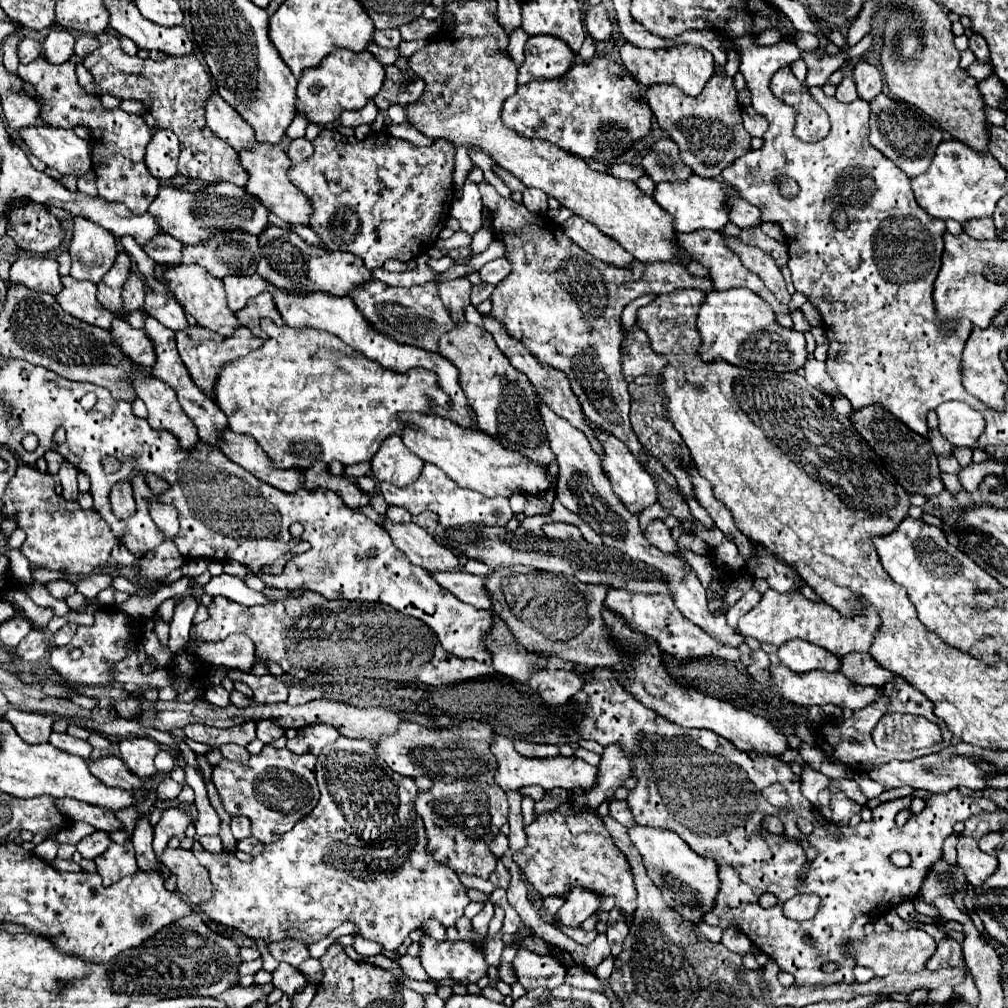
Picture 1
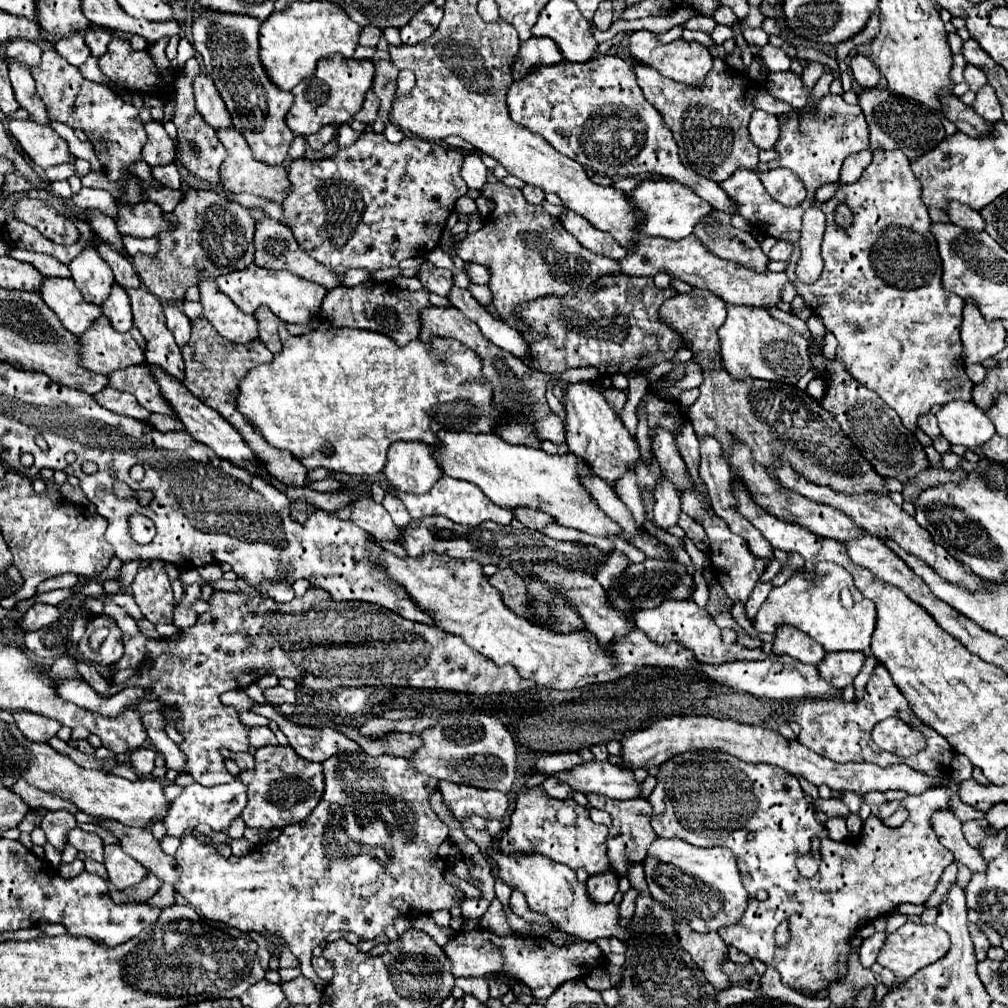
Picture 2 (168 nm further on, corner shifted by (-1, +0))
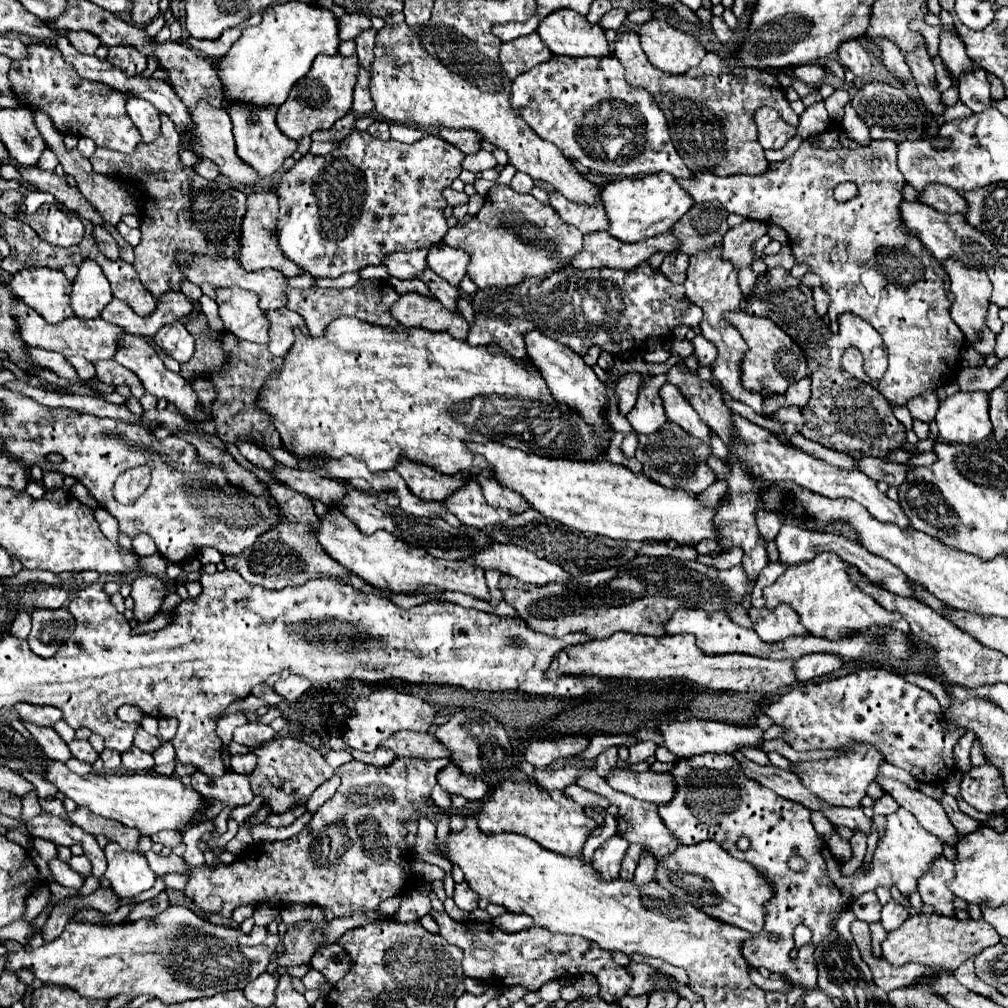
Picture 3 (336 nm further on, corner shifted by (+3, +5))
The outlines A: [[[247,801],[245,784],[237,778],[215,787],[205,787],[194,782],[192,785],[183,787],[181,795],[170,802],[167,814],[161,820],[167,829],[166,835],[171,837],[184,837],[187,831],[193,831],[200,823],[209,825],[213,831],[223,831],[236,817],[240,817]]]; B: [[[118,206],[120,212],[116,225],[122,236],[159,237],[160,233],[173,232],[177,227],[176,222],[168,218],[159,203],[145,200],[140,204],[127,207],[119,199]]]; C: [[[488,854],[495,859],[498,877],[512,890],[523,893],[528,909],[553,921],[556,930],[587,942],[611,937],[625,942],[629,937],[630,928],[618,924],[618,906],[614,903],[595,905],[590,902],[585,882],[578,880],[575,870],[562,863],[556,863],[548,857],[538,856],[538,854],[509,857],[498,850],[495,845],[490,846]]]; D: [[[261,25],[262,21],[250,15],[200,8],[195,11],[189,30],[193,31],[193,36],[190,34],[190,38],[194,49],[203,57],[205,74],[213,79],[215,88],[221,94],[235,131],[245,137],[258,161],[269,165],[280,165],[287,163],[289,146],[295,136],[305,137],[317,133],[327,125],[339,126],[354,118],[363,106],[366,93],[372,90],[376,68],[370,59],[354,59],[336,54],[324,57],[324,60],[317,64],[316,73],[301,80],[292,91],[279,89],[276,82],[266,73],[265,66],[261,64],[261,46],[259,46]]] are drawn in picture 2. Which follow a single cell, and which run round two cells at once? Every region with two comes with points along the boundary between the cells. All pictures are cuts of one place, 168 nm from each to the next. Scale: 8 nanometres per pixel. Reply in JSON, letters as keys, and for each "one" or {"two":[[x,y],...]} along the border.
{"A":"one","B":"one","C":"one","D":{"two":[[292,91],[292,105],[284,118],[288,127],[296,135]]}}

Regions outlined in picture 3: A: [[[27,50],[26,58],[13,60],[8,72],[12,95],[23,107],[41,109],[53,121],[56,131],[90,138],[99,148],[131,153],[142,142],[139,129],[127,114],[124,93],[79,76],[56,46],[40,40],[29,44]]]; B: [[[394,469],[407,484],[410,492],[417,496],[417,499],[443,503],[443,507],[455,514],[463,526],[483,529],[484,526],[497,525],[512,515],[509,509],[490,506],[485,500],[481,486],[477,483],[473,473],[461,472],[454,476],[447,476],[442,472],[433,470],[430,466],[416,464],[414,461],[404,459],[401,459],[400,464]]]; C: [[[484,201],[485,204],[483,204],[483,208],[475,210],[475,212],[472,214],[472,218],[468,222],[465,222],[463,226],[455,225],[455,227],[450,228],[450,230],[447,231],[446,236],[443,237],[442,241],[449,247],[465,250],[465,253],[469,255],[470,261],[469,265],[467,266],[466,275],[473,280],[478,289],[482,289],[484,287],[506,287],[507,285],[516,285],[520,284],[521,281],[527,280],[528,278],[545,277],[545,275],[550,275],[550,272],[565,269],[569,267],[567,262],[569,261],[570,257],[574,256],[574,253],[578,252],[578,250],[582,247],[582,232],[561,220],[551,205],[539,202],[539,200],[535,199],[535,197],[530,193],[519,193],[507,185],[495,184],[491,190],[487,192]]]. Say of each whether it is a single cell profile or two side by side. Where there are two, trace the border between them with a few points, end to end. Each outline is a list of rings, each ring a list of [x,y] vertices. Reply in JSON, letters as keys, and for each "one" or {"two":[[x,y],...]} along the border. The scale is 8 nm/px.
{"A":"one","B":{"two":[[472,475],[465,484],[459,487],[443,503]]},"C":"one"}

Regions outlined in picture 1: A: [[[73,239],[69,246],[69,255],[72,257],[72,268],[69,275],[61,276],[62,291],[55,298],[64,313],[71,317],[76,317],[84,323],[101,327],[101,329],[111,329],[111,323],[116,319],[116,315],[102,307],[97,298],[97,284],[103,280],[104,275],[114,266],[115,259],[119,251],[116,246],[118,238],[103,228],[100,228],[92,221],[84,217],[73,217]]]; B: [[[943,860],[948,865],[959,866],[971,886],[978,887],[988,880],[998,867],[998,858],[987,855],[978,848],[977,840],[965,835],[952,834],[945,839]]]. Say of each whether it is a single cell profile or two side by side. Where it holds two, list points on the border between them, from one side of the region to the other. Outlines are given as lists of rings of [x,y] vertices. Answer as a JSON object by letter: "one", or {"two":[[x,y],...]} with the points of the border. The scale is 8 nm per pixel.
{"A":{"two":[[69,275],[78,279],[91,280],[96,284]]},"B":{"two":[[957,835],[955,844],[957,865]]}}

